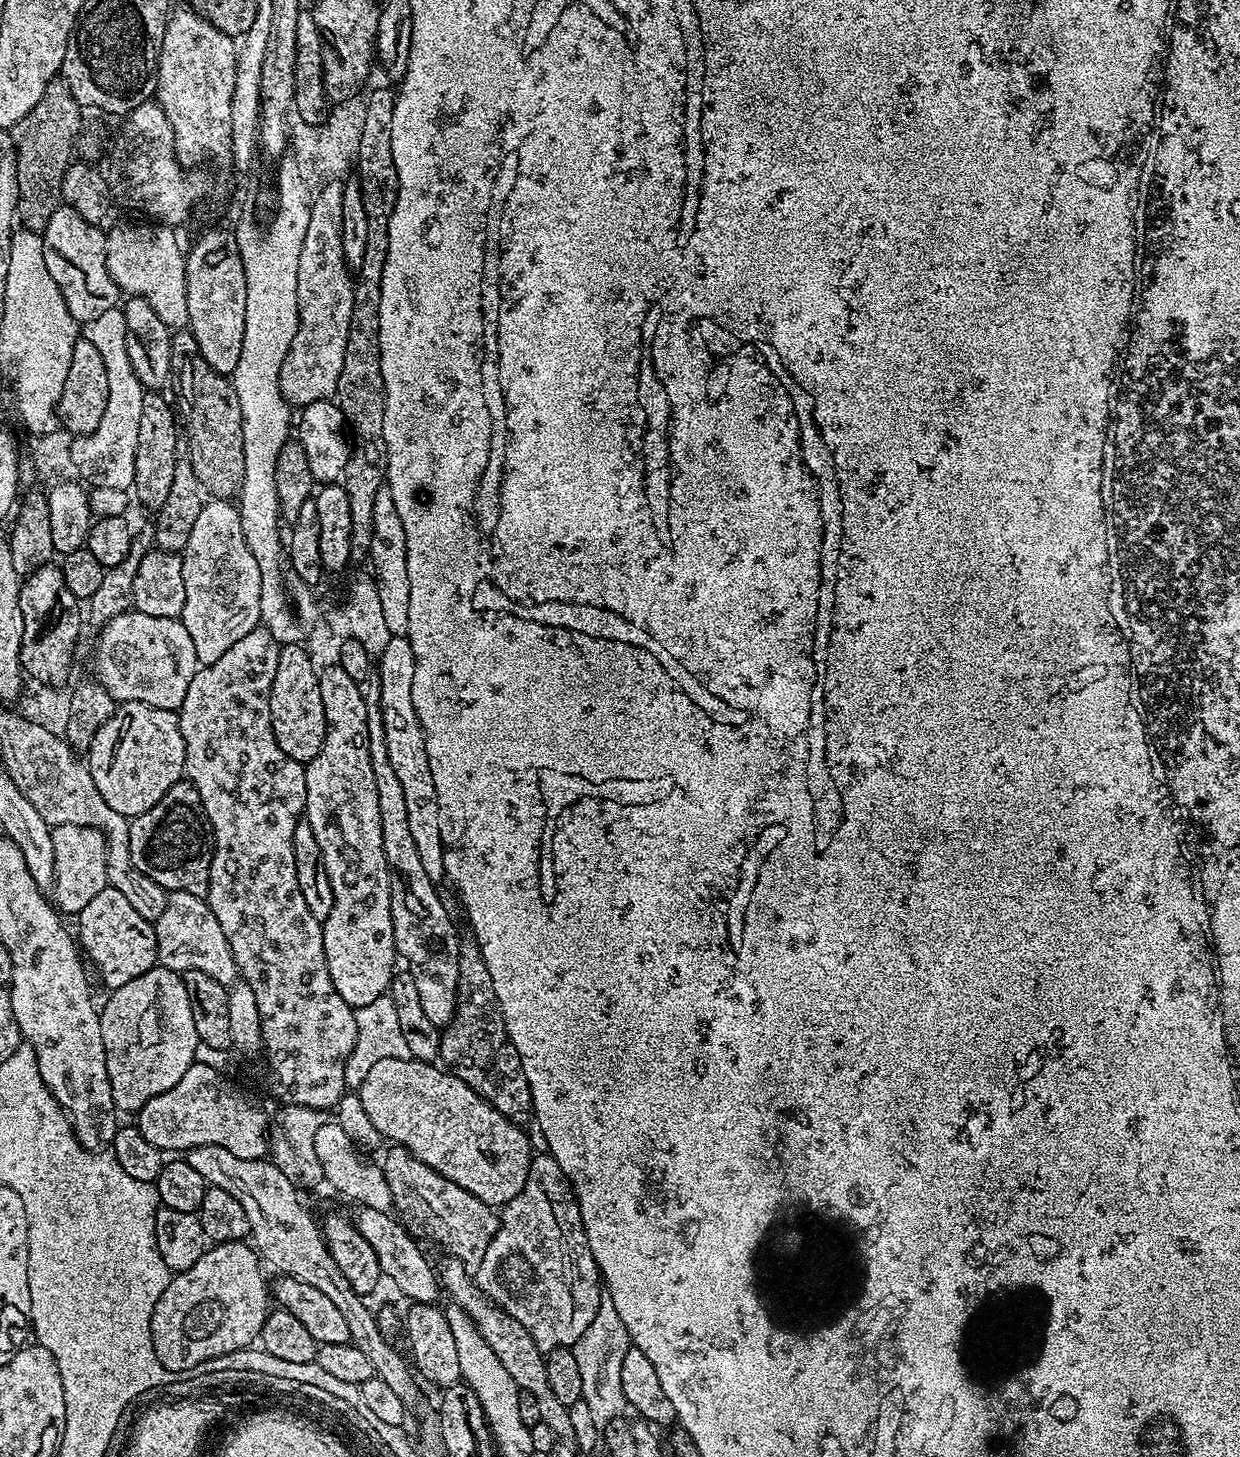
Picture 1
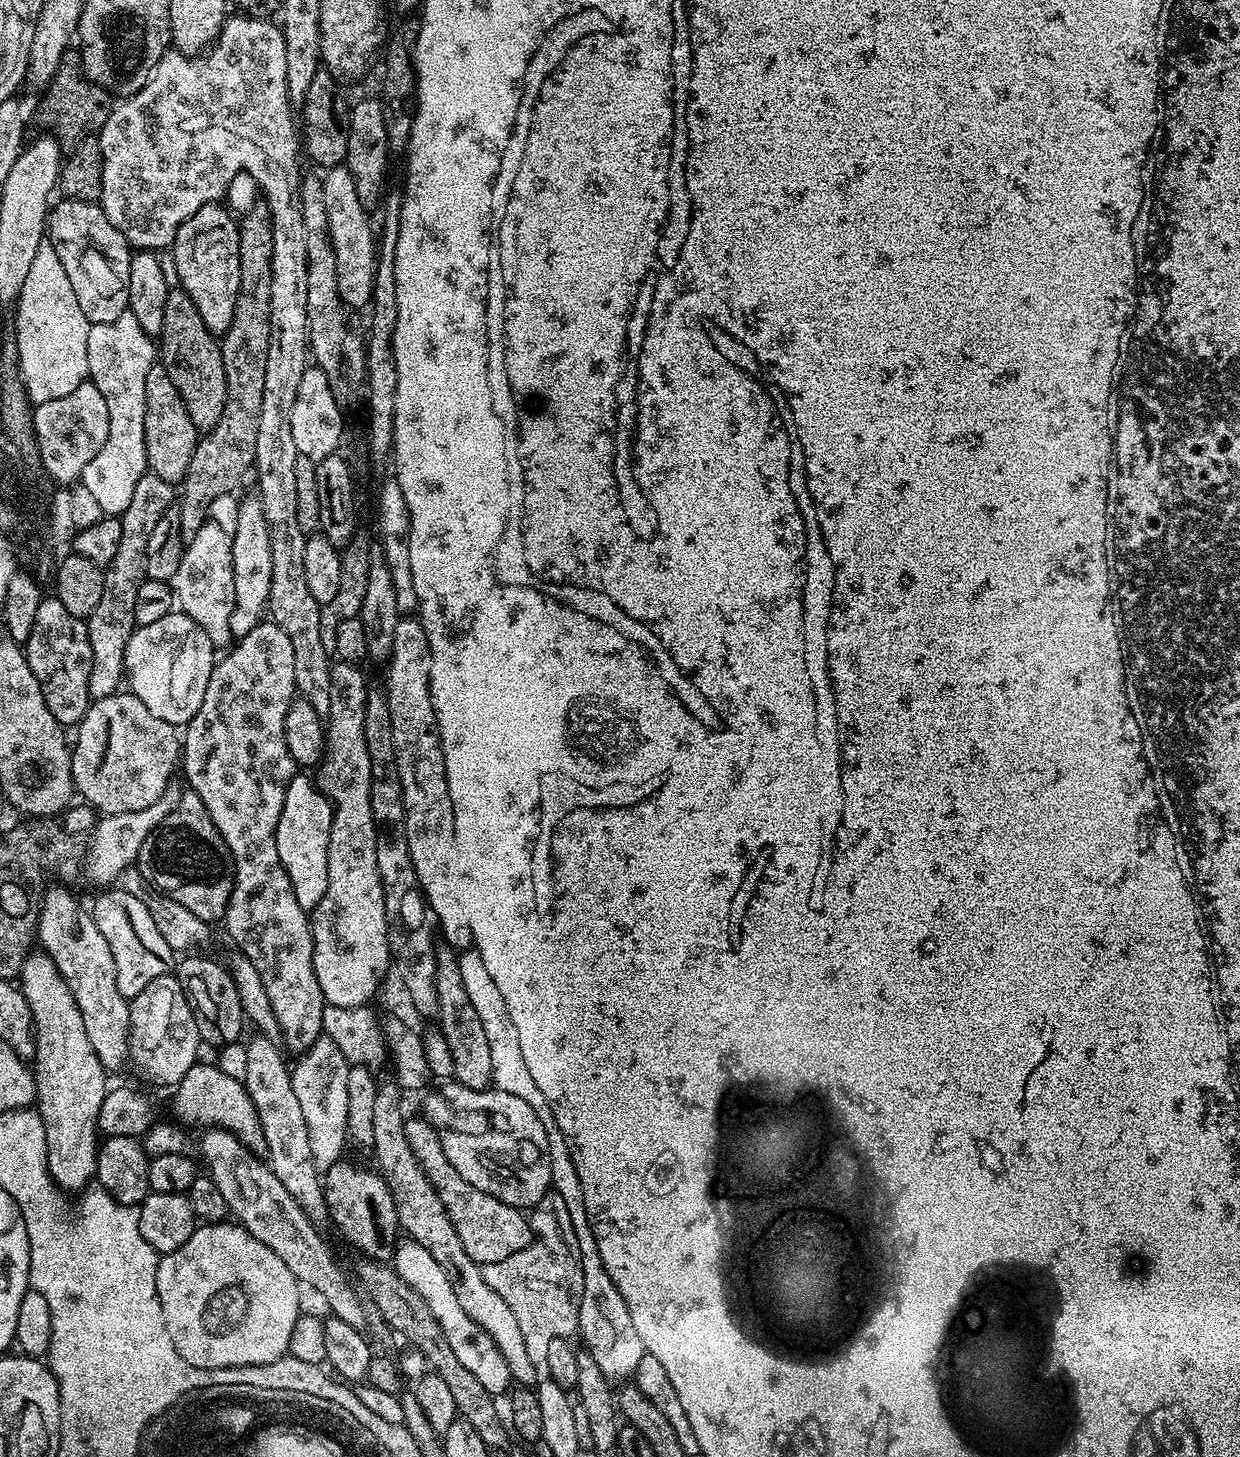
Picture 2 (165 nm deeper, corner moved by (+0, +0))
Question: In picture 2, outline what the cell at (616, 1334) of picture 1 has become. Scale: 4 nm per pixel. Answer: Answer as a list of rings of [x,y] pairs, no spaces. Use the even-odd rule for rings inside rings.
[[[464,950],[459,953],[458,959],[462,986],[466,994],[470,994],[470,1003],[474,1005],[474,1011],[478,1013],[478,1018],[486,1029],[486,1042],[490,1042],[492,1084],[495,1091],[514,1094],[522,1098],[522,1102],[530,1102],[530,1110],[538,1114],[538,1122],[542,1122],[542,1130],[546,1130],[546,1142],[550,1146],[552,1188],[558,1194],[562,1194],[562,1202],[566,1202],[566,1210],[570,1210],[582,1262],[584,1293],[580,1303],[578,1336],[584,1339],[583,1347],[593,1356],[594,1361],[598,1362],[599,1369],[608,1381],[627,1381],[635,1373],[638,1362],[642,1362],[642,1358],[646,1355],[644,1343],[642,1338],[638,1338],[638,1330],[634,1330],[630,1310],[626,1310],[626,1302],[622,1302],[622,1294],[618,1294],[618,1286],[610,1282],[610,1274],[606,1274],[606,1266],[602,1266],[602,1258],[598,1254],[598,1242],[592,1233],[582,1198],[582,1182],[578,1182],[578,1170],[574,1170],[572,1155],[562,1138],[562,1130],[558,1130],[558,1122],[554,1122],[554,1114],[546,1094],[542,1094],[534,1078],[530,1078],[526,1058],[522,1058],[522,1045],[518,1042],[518,1029],[514,1027],[514,1022],[510,1022],[510,1010],[506,1010],[506,1002],[502,1002],[502,994],[498,994],[498,986],[494,986],[494,978],[490,978],[482,962],[482,954],[475,950]]]

